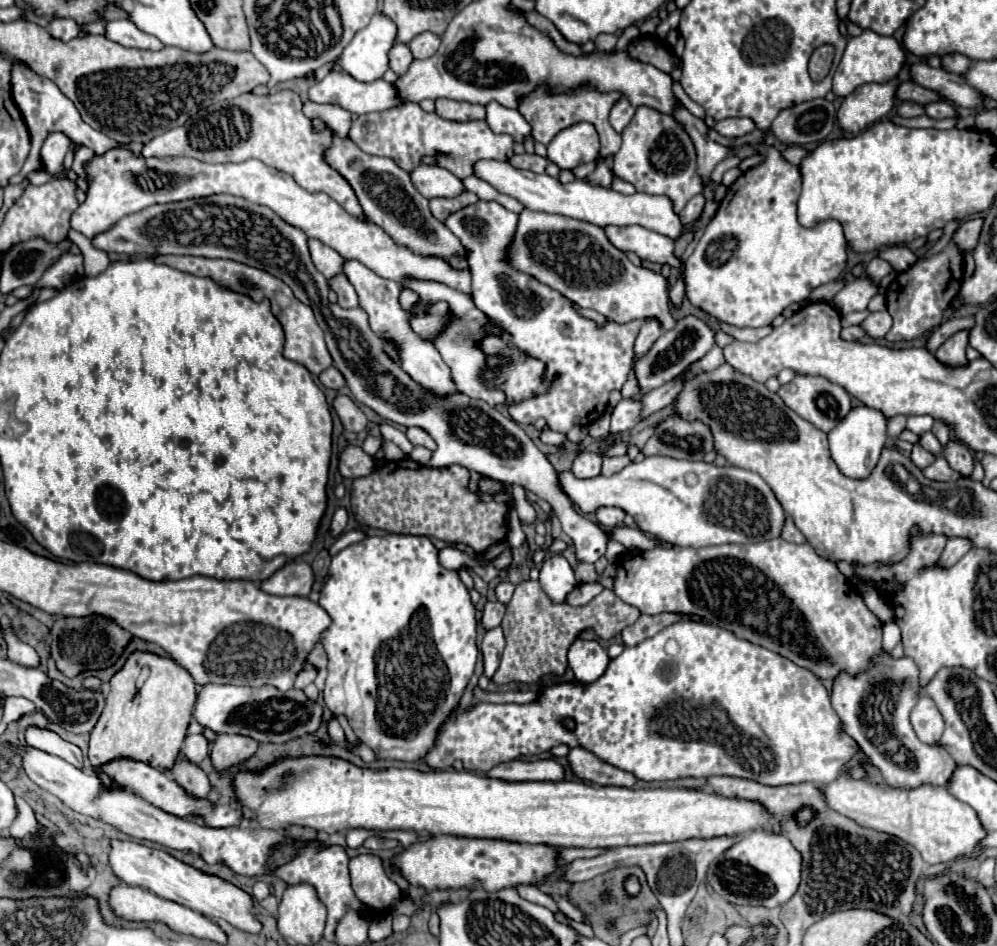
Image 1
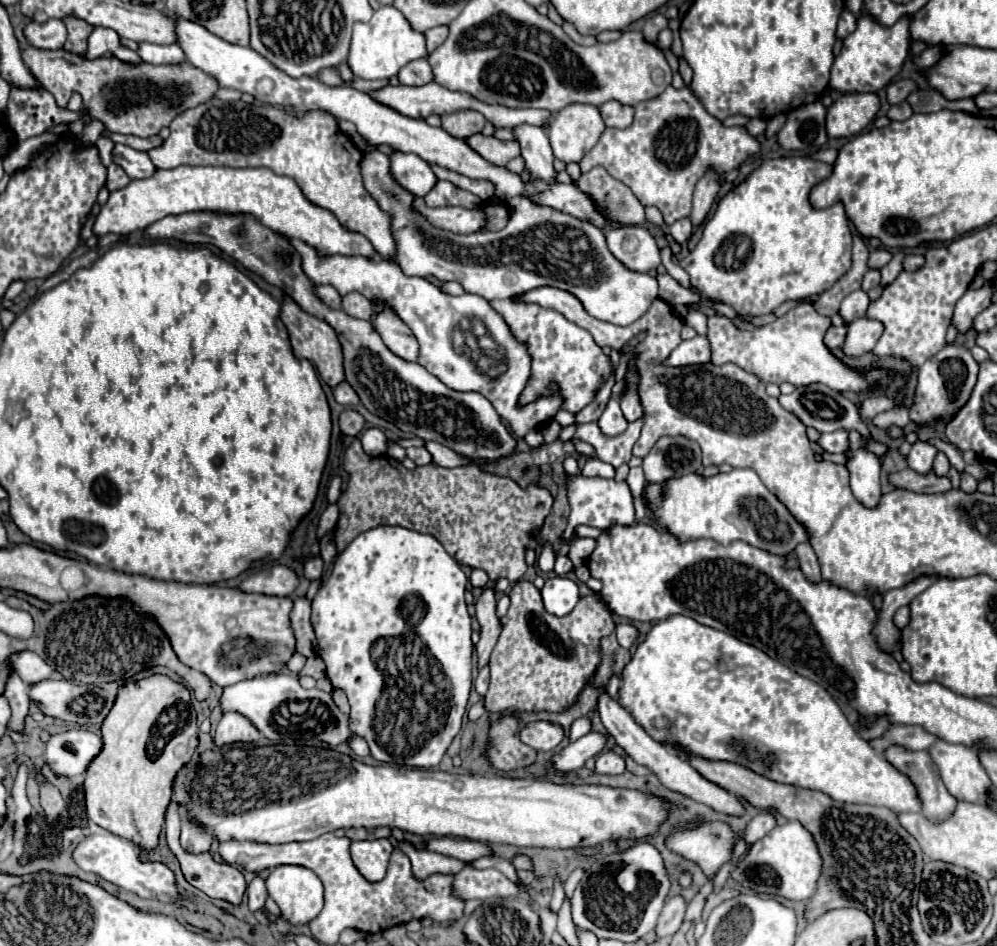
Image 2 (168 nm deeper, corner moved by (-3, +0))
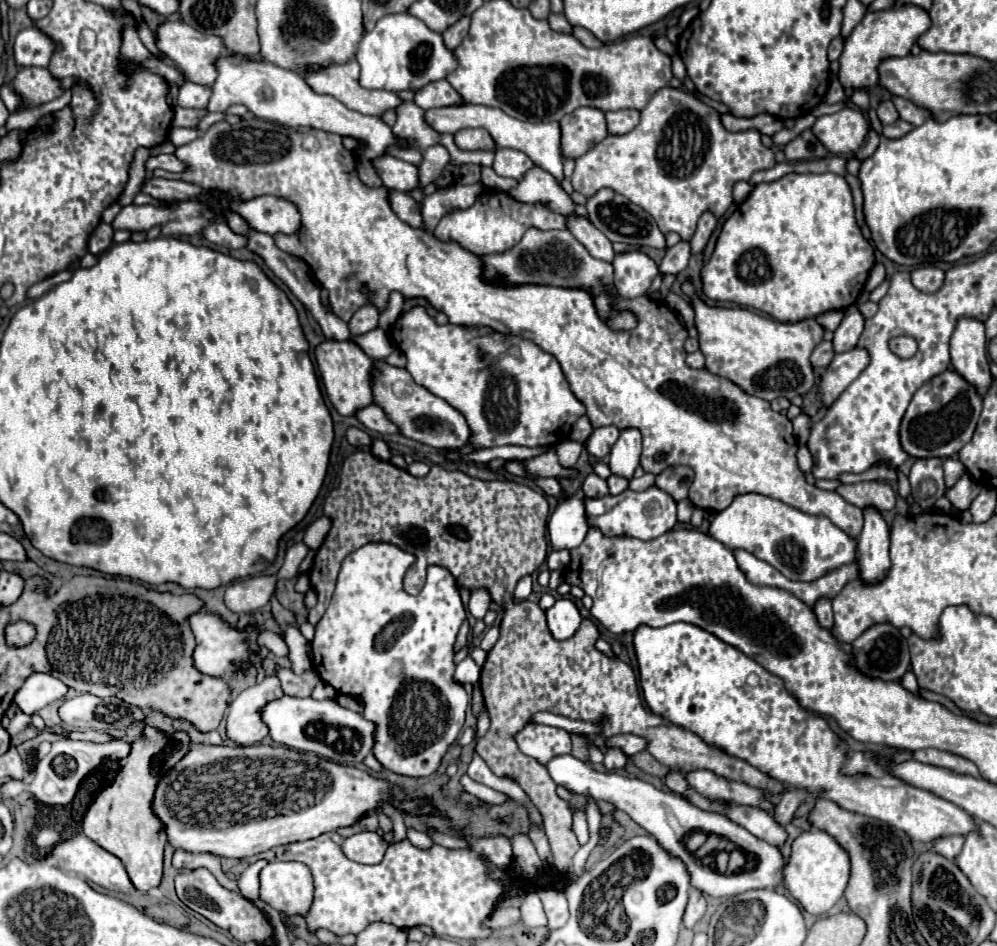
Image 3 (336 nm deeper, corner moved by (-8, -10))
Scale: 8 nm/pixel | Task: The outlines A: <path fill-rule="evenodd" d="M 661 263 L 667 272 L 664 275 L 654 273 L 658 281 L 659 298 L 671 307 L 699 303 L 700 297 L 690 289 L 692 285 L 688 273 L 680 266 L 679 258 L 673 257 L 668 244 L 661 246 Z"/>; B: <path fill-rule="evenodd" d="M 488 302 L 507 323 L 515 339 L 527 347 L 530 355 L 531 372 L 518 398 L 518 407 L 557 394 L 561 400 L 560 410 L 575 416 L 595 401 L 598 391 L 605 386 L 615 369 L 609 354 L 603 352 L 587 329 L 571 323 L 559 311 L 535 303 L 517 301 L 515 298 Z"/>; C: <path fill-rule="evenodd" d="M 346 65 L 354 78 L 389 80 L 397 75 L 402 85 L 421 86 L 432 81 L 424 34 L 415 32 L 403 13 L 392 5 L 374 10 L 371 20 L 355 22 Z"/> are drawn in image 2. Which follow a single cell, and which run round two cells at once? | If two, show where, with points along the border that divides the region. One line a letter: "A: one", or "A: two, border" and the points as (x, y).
A: two, border (666, 273), (670, 274), (682, 286), (689, 288)
B: one
C: two, border (426, 57), (409, 60), (397, 72), (398, 75)

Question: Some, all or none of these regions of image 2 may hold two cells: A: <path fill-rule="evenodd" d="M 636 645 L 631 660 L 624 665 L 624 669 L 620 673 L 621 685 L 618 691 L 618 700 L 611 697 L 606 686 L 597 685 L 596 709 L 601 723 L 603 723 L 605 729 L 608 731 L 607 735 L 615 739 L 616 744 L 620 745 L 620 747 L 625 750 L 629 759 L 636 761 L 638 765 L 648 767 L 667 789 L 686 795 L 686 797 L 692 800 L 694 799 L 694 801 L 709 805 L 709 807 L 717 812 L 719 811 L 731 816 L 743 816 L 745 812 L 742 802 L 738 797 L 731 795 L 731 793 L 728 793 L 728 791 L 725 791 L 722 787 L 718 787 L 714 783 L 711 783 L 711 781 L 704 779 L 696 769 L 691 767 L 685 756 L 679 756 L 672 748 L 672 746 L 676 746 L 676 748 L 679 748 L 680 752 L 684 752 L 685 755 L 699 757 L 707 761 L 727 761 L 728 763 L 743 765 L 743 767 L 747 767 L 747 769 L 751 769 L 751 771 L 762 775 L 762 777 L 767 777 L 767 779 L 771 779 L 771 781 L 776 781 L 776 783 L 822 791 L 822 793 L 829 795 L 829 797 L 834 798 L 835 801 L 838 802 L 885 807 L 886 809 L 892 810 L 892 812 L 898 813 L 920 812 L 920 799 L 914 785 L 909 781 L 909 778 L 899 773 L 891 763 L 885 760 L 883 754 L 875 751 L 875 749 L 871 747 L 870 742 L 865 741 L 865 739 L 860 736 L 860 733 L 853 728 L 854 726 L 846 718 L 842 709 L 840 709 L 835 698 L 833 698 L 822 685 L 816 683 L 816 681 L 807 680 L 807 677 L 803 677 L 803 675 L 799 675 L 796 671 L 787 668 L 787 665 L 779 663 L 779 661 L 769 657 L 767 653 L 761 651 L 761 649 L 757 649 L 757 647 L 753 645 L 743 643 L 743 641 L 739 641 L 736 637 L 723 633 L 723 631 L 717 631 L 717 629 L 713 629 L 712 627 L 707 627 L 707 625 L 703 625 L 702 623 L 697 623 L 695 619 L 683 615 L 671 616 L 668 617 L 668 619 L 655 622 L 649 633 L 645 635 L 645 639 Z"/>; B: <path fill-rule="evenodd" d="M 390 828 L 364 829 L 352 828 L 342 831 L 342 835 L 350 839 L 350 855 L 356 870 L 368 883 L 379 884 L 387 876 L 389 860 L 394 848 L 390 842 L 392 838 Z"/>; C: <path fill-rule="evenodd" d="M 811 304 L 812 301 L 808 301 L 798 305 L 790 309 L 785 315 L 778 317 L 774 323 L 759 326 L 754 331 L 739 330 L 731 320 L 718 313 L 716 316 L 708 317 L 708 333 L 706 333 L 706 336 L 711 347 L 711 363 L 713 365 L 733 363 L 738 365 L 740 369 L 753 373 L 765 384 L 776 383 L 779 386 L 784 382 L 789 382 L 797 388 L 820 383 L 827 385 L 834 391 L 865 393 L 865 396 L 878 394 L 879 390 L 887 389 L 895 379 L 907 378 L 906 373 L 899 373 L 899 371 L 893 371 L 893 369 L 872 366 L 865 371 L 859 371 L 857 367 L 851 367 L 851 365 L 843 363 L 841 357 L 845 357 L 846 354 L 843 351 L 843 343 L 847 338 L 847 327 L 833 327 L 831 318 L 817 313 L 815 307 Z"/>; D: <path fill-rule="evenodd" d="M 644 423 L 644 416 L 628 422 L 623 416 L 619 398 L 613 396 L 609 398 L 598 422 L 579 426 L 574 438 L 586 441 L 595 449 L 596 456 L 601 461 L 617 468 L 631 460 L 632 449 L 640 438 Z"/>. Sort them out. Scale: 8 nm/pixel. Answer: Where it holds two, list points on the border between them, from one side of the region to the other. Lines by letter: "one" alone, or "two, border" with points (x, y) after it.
A: two, border (618, 700), (617, 702), (654, 740), (671, 747)
B: two, border (389, 839), (378, 838), (373, 840), (353, 840), (350, 842)
C: two, border (831, 325), (827, 329), (823, 340), (826, 346), (840, 359)
D: two, border (598, 422), (600, 430), (612, 437), (620, 433), (628, 422)

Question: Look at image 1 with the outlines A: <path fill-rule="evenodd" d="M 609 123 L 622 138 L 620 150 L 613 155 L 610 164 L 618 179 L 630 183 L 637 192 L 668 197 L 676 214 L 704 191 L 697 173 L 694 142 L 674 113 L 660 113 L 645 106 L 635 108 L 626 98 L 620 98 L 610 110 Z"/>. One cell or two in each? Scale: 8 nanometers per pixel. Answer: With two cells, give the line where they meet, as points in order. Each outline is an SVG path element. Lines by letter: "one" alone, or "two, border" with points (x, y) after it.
A: two, border (635, 108), (634, 114), (621, 133)

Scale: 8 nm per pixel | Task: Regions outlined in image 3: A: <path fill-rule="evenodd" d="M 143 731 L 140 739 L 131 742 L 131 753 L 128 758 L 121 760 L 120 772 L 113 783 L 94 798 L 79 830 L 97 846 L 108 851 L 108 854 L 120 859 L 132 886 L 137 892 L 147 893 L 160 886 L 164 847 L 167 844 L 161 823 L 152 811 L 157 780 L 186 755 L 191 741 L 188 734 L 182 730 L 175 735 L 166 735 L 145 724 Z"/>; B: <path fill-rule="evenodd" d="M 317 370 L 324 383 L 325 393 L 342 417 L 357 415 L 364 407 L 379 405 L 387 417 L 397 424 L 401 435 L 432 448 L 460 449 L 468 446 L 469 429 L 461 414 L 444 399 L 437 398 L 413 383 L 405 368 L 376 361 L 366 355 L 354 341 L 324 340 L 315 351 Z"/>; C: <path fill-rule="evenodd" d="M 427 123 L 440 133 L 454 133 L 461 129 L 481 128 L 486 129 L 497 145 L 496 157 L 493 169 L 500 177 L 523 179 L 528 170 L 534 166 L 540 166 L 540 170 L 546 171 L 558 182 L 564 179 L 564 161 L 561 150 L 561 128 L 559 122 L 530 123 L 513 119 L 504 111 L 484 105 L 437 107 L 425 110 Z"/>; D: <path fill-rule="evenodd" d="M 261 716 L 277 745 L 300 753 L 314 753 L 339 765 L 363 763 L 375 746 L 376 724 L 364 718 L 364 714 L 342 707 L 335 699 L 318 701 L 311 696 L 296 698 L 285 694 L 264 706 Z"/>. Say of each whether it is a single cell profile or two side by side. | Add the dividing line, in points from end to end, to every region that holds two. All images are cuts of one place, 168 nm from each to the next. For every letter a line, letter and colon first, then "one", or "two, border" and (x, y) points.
A: one
B: two, border (377, 361), (376, 376), (373, 382), (374, 404)
C: two, border (497, 148), (510, 147), (521, 150), (535, 165)
D: one

